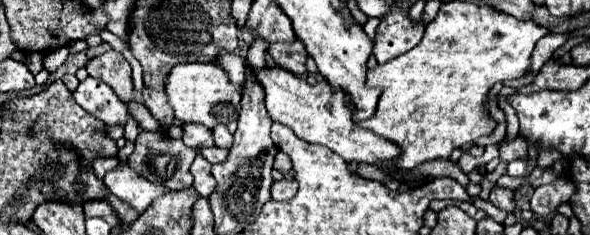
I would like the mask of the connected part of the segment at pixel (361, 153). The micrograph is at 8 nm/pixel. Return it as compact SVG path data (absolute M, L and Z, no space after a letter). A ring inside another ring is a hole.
M278 66L254 70L254 78L264 88L264 102L272 122L280 122L292 128L294 134L306 142L328 146L346 162L366 162L388 172L394 170L394 158L400 154L400 148L370 130L358 128L350 118L350 110L342 104L342 90L332 90L328 82L310 86L306 80L288 74L284 68Z

